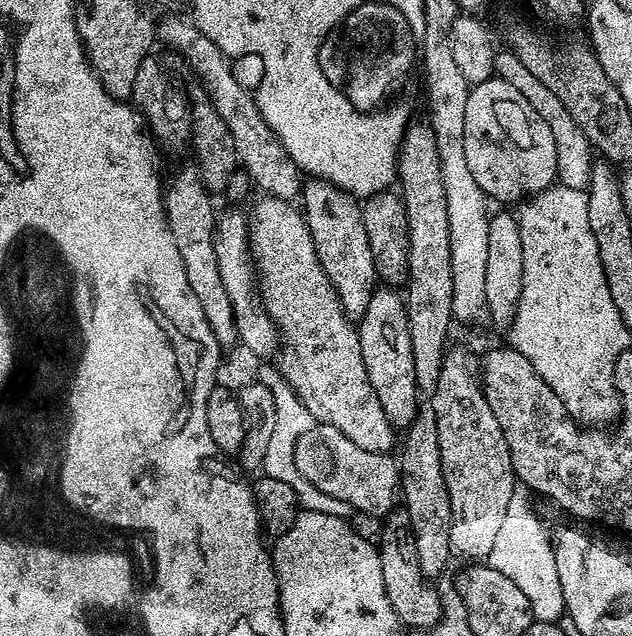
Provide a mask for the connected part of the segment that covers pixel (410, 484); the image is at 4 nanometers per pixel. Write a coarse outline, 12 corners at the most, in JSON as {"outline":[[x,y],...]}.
{"outline":[[430,402],[405,428],[399,486],[421,573],[453,556],[451,506]]}

